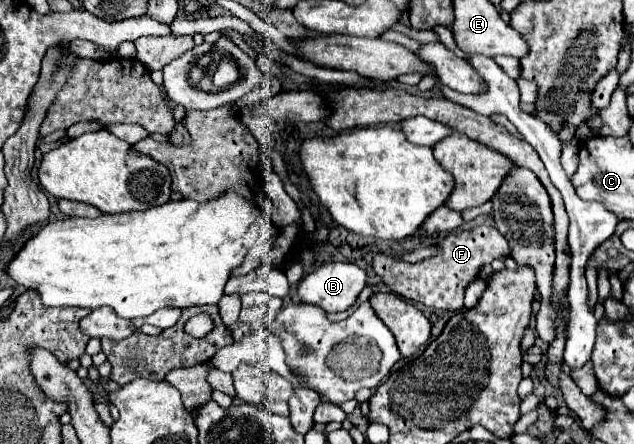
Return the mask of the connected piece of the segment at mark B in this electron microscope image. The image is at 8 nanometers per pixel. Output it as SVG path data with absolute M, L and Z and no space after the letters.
M331 262L331 264L323 264L323 266L315 268L313 272L305 274L301 278L301 282L297 284L297 294L299 294L301 302L319 306L325 312L343 312L343 310L347 310L355 302L355 298L363 290L365 282L367 282L367 274L357 264L351 264L351 262Z

